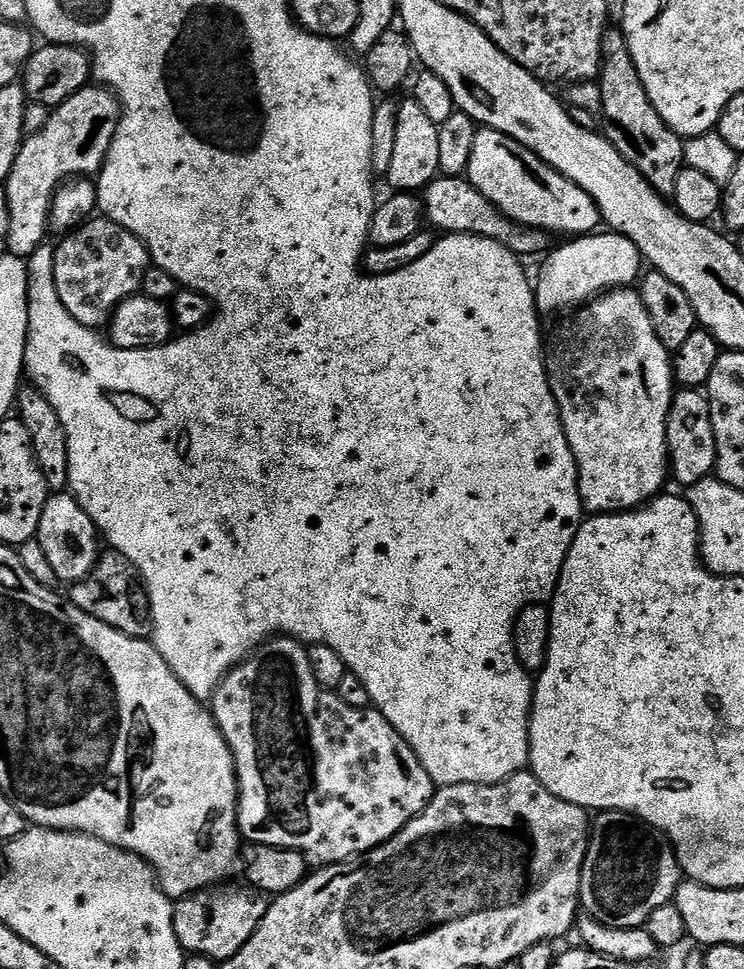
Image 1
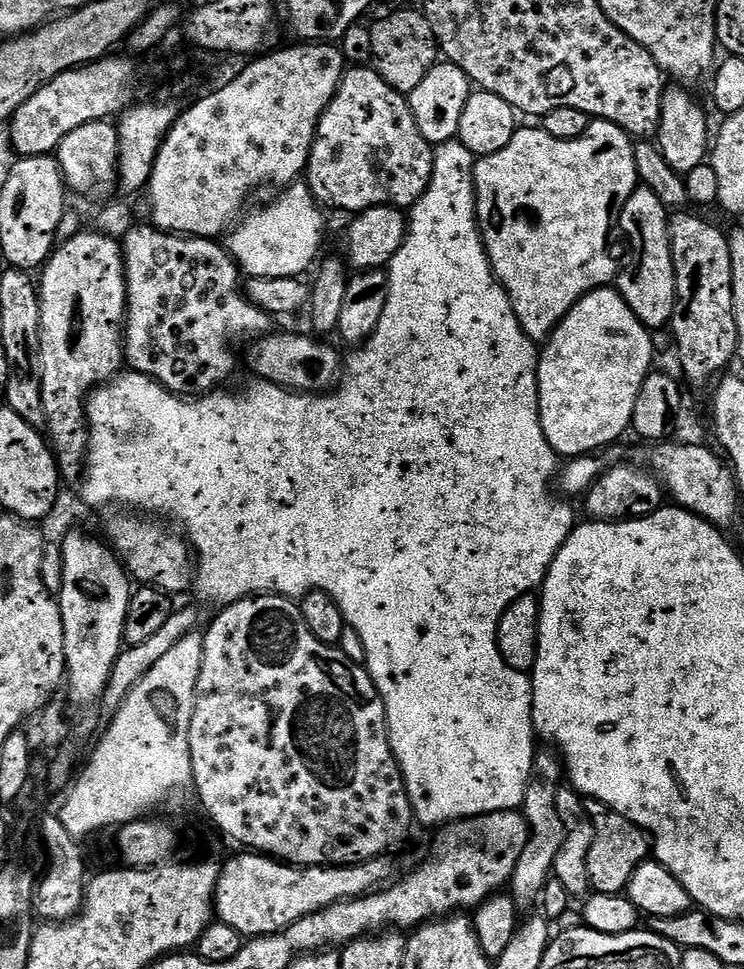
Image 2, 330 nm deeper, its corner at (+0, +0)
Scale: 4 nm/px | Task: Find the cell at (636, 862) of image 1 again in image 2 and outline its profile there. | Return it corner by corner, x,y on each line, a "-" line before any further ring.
585,799
586,814
592,819
594,826
594,842
588,855
588,877
592,883
593,893
621,895
627,889
630,878
634,878
634,870
649,859
650,837
644,829
634,822
622,818
612,808
608,808
597,800

